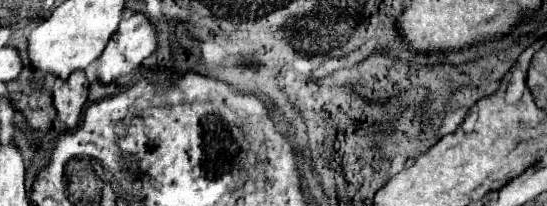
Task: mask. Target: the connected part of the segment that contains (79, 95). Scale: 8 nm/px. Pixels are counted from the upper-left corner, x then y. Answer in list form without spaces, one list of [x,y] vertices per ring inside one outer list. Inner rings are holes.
[[[74,72],[74,76],[70,76],[66,82],[56,82],[54,84],[54,108],[58,112],[58,120],[68,128],[76,128],[80,122],[80,114],[82,114],[82,106],[88,98],[88,78],[84,72]]]

